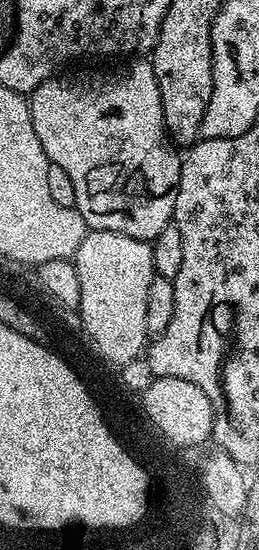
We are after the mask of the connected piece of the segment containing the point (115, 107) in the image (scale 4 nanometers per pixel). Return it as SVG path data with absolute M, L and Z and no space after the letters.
M139 58L128 64L131 65L124 72L117 73L116 76L95 76L92 80L66 80L63 74L56 74L45 82L41 82L41 86L37 86L29 93L29 103L33 130L37 130L37 142L41 142L41 150L45 150L47 159L52 164L61 166L61 170L65 170L65 174L69 174L69 182L73 182L73 194L75 195L74 207L81 214L81 218L85 218L88 229L97 232L109 230L117 234L125 234L129 238L152 242L165 230L167 225L172 223L175 215L179 175L181 174L181 156L176 145L172 144L171 139L167 137L167 131L163 125L161 94L157 90L157 78L153 74L150 59Z

